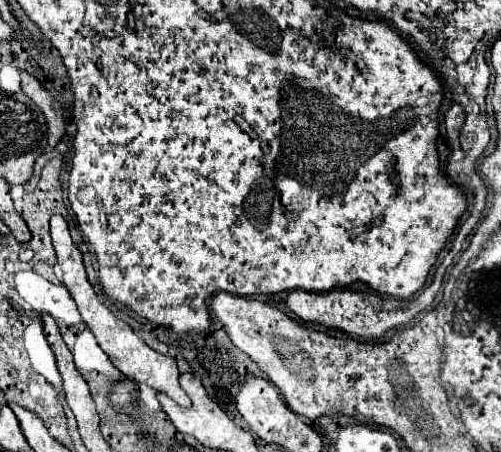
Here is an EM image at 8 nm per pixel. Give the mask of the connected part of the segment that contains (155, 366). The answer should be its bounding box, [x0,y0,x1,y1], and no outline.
[51,216,191,408]

